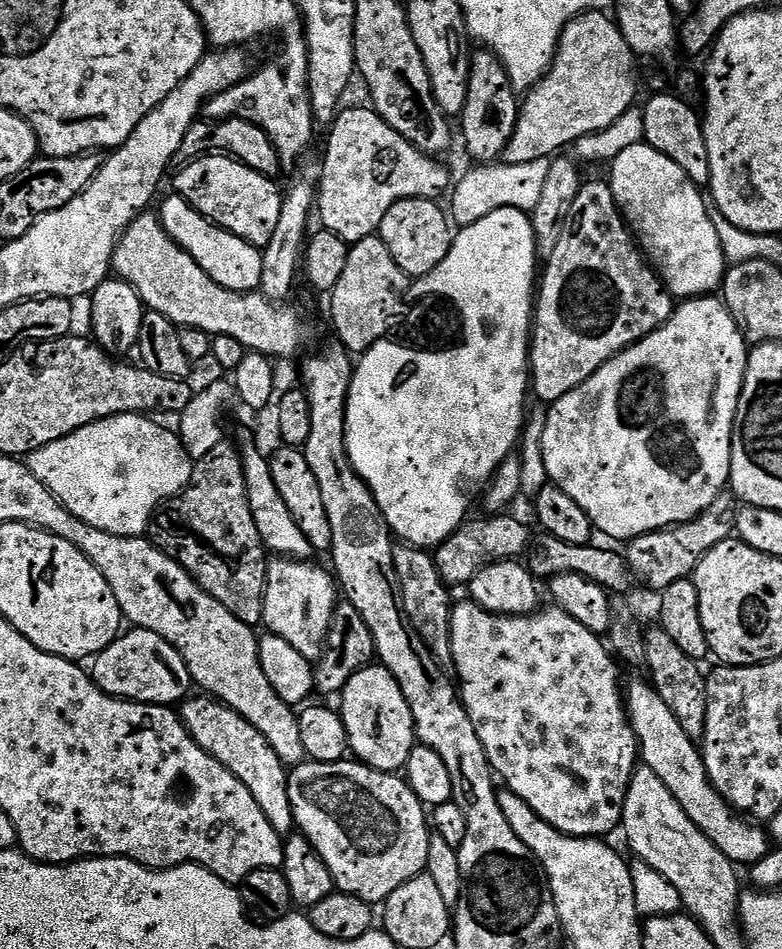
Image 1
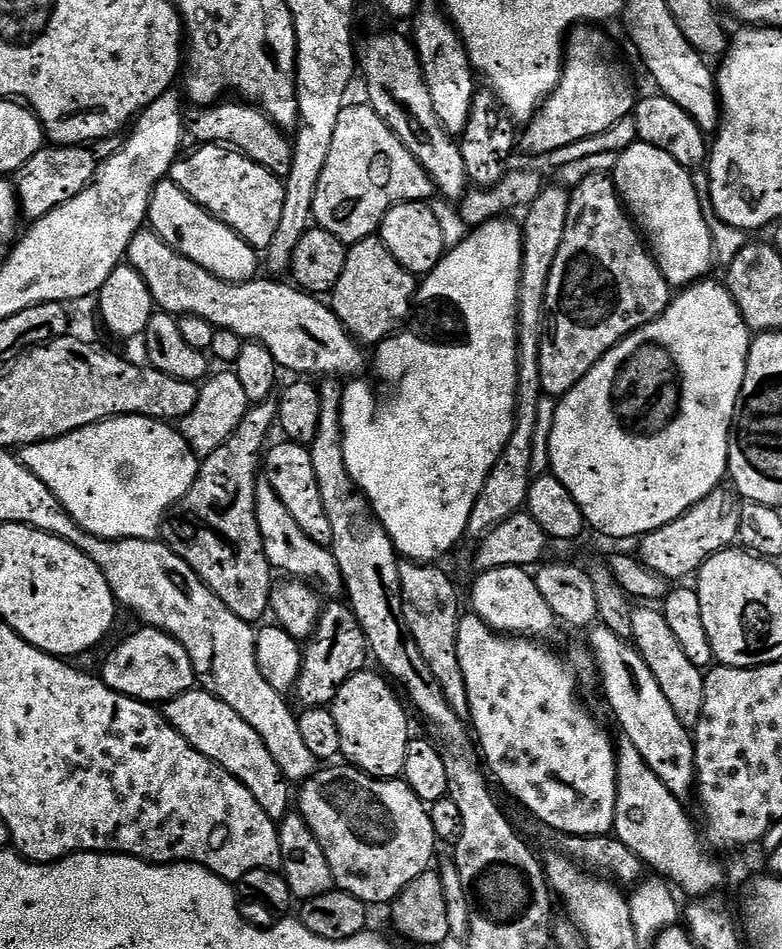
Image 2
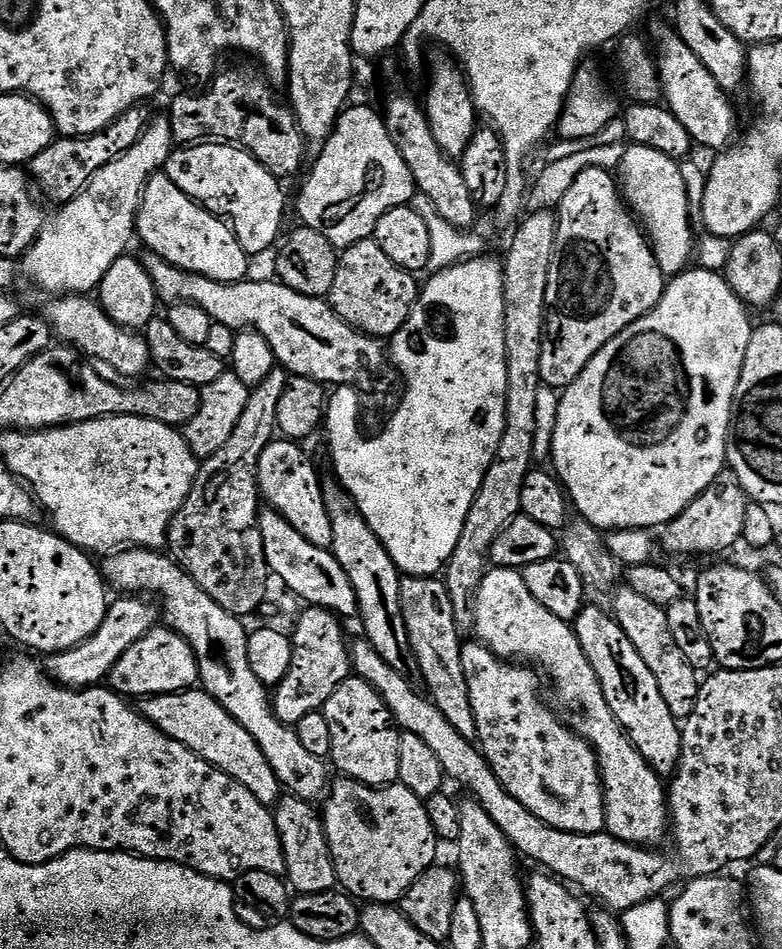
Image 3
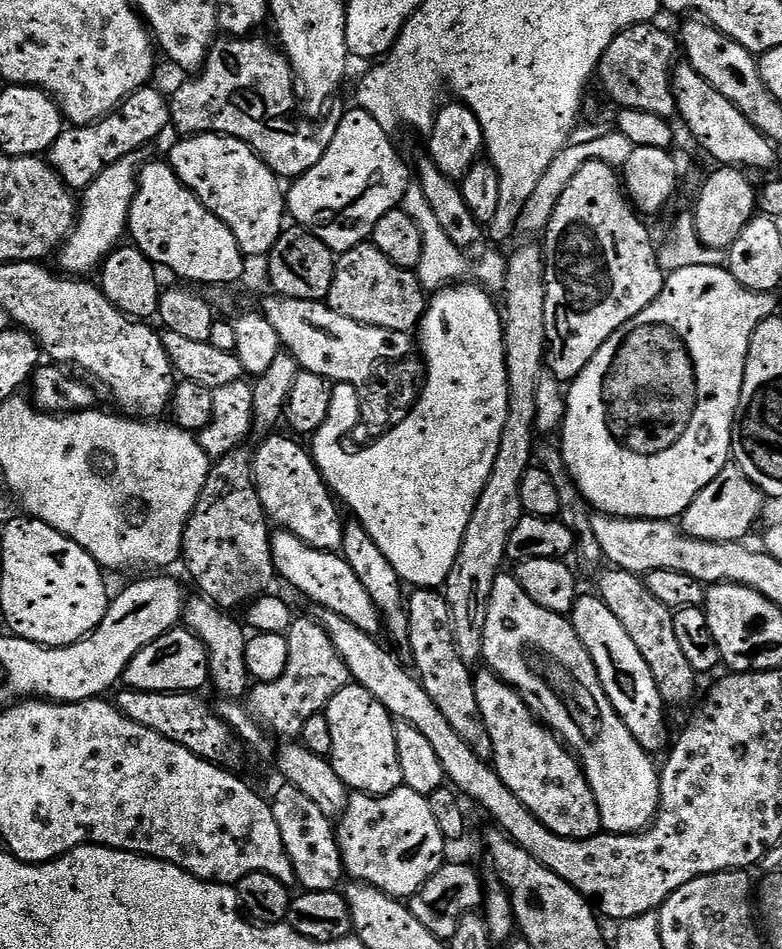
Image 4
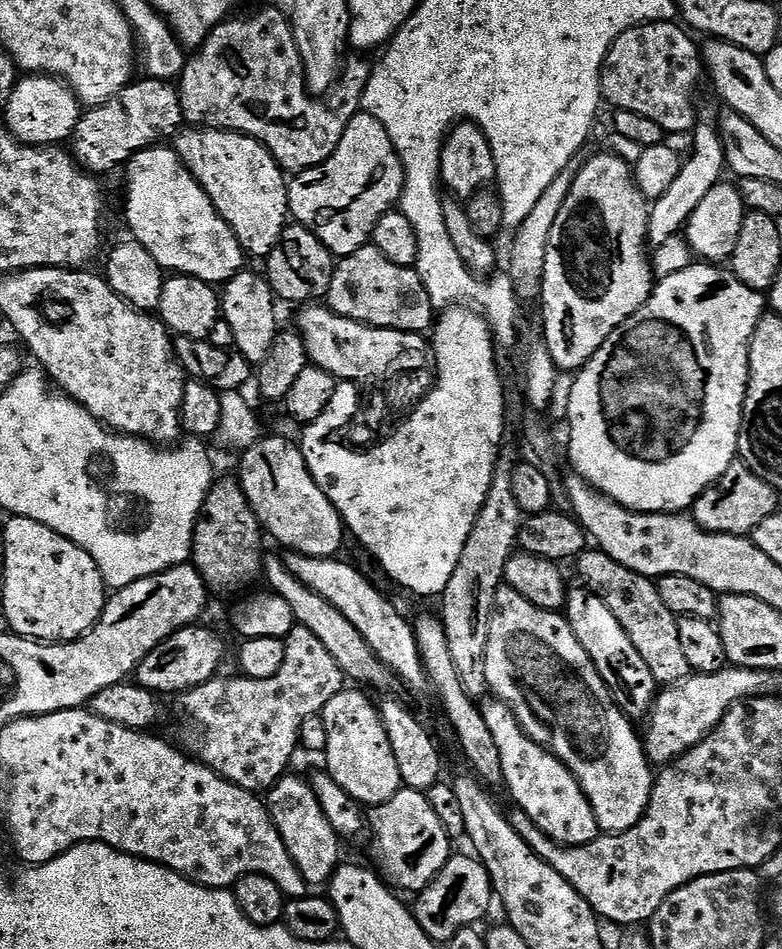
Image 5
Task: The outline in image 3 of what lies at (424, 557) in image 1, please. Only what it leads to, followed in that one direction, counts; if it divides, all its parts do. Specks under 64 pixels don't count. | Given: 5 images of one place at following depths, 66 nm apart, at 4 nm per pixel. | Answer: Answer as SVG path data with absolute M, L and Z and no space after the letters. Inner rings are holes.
M404 576L400 582L400 597L406 634L410 634L410 646L414 646L420 677L423 683L428 683L426 690L432 703L442 710L442 714L446 714L446 722L450 722L450 726L454 726L462 738L475 741L478 722L474 718L474 706L470 706L470 690L462 670L462 633L454 618L450 590L443 579L436 576Z

